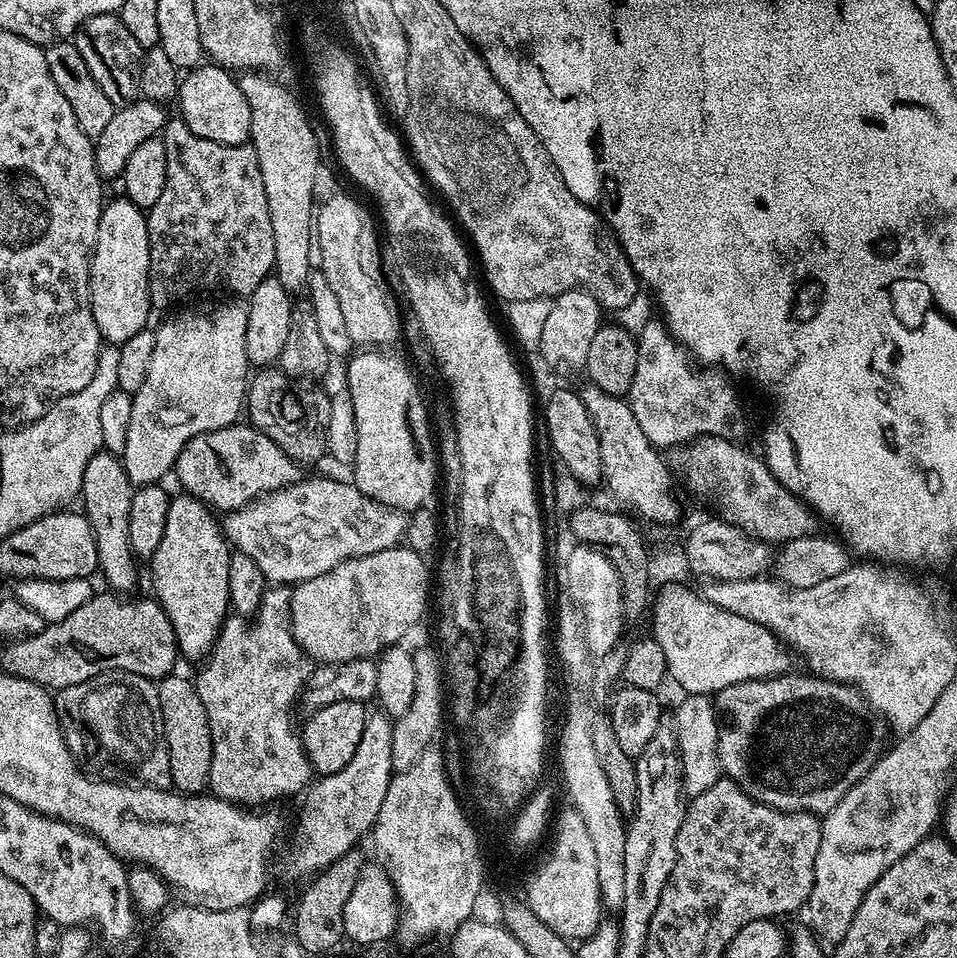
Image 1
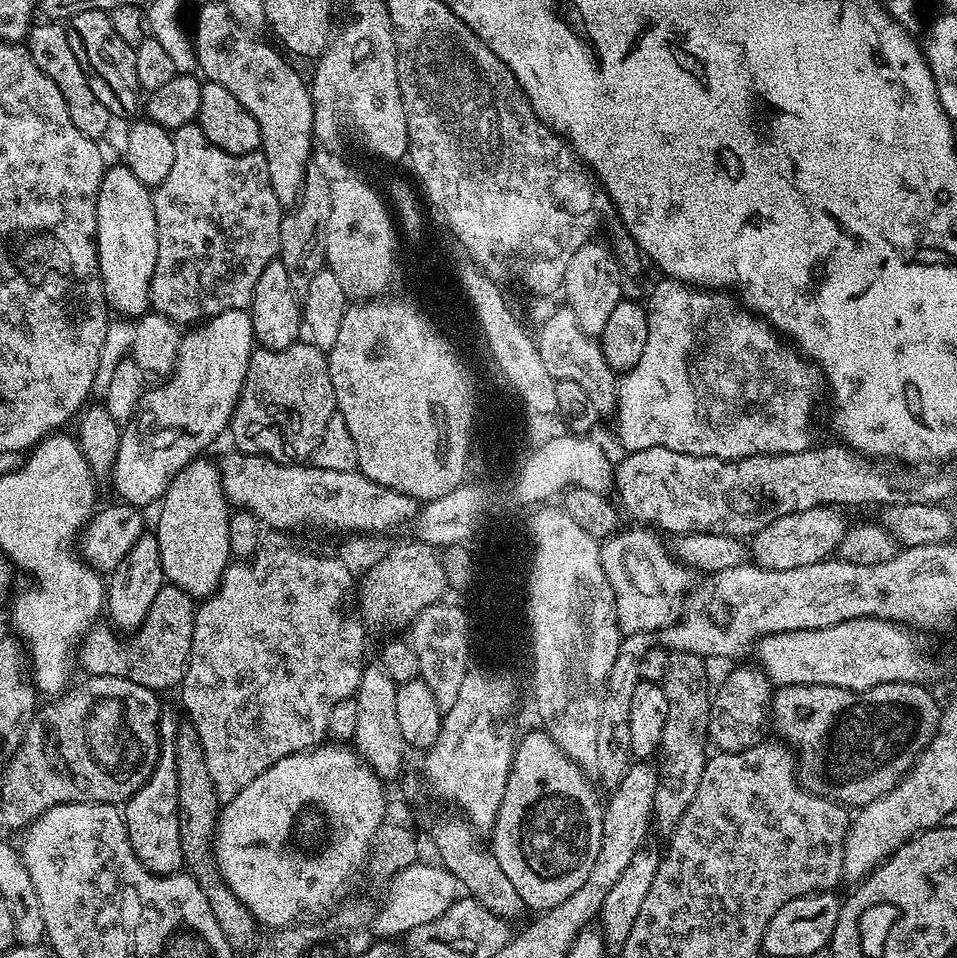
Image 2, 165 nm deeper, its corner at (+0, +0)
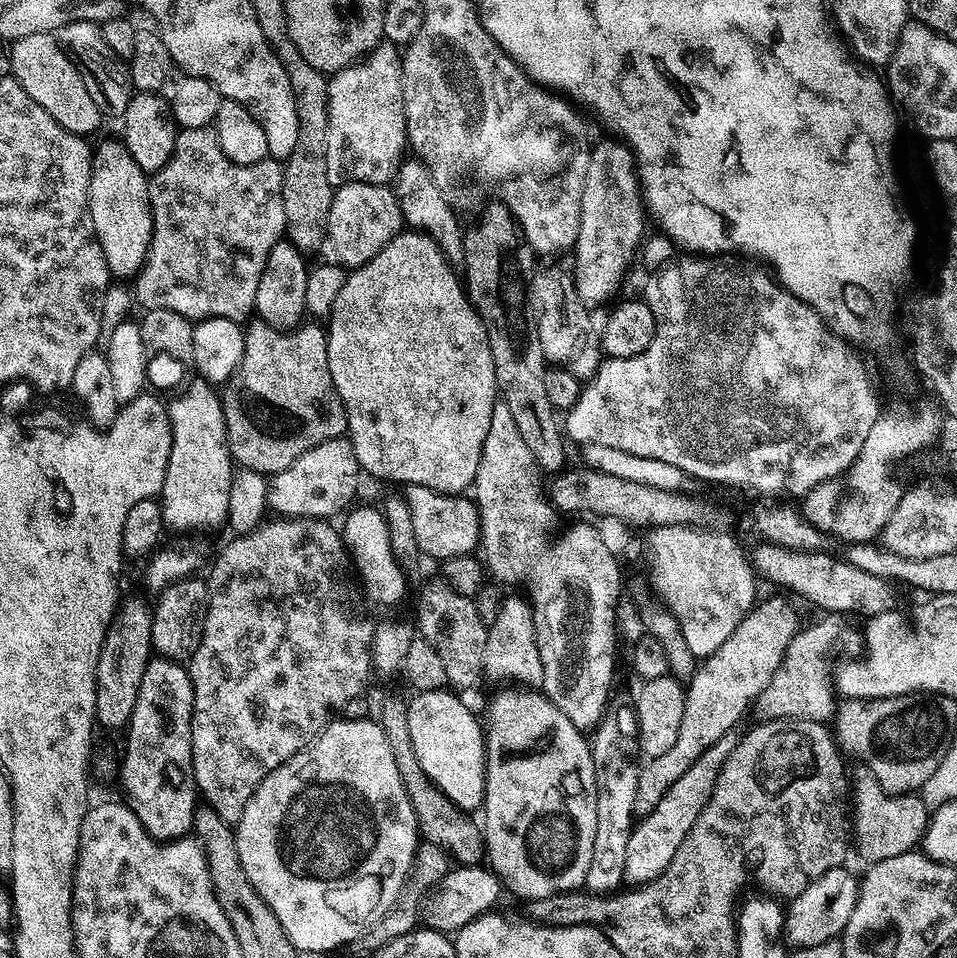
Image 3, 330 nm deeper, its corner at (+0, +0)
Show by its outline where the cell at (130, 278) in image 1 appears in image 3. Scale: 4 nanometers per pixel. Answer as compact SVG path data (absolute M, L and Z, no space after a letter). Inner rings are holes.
M123 139L104 140L100 145L95 145L88 209L109 273L113 277L135 277L148 259L148 247L152 241L152 207L148 197L148 182L149 177L138 166Z

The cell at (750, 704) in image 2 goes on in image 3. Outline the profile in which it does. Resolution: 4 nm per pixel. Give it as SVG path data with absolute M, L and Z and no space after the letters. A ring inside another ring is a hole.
M820 620L817 624L801 627L797 631L796 638L792 645L788 647L788 652L784 655L784 661L778 666L770 686L758 701L761 717L770 720L818 720L828 722L837 715L838 691L834 683L834 664L828 661L828 655L832 652L832 647L836 644L836 628L828 620Z

